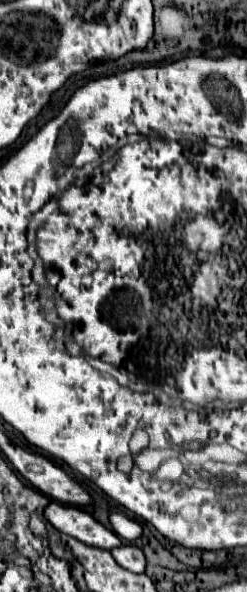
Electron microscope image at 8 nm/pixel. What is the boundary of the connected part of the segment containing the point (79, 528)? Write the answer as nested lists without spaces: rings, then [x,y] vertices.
[[[51,502],[45,508],[43,516],[55,530],[59,530],[61,534],[67,534],[87,546],[101,548],[101,550],[111,550],[111,548],[121,546],[121,540],[115,532],[101,526],[91,514],[83,512],[77,506]]]

